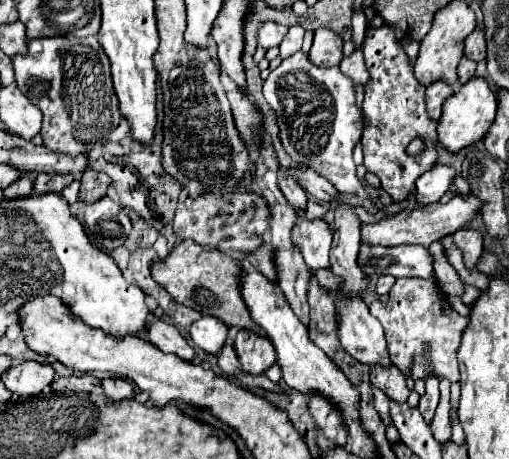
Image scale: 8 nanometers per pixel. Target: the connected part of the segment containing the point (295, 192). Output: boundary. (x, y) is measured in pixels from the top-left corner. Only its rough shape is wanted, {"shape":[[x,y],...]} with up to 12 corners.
{"shape":[[280,176],[278,186],[294,208],[306,208],[306,192],[294,178]]}

